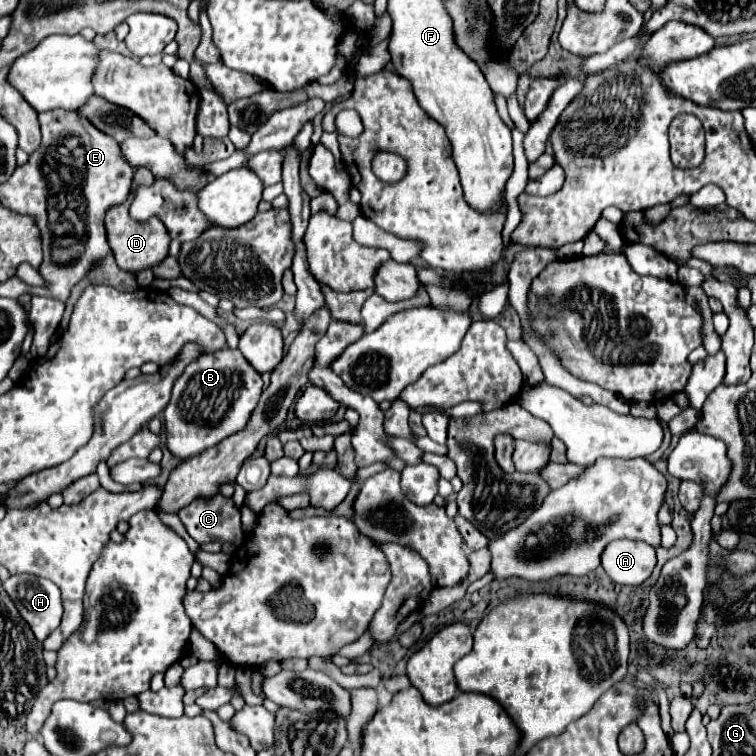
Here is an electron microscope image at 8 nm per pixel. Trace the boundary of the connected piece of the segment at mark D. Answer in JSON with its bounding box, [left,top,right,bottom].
[105,167,171,273]

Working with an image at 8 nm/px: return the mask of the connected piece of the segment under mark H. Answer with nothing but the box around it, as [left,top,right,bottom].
[3,573,63,641]

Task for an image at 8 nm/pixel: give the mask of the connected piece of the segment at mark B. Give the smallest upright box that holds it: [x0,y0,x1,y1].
[163,347,261,459]

